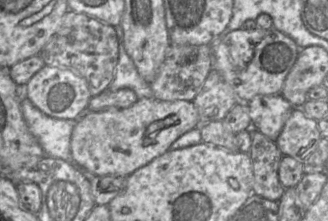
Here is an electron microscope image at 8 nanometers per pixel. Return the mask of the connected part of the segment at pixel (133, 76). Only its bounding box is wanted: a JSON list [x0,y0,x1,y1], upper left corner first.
[108,35,154,99]

